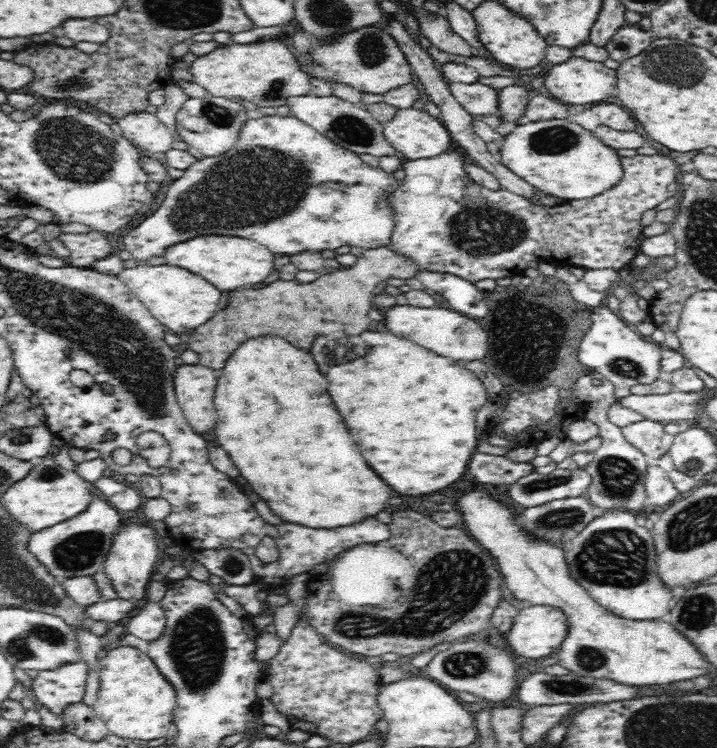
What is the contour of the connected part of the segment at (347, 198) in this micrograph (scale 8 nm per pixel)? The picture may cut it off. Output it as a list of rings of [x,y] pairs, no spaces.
[[[290,115],[248,119],[234,148],[218,156],[197,157],[197,161],[183,172],[182,178],[169,180],[168,193],[160,208],[122,238],[124,249],[134,260],[144,263],[150,258],[158,258],[168,249],[200,236],[234,236],[252,240],[268,248],[273,255],[291,255],[298,250],[320,252],[342,246],[362,249],[387,247],[394,229],[396,220],[391,196],[401,182],[392,173],[366,164],[357,154],[334,144]]]

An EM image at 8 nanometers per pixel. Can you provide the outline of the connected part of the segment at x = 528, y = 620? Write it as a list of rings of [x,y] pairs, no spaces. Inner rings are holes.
[[[535,604],[519,611],[515,623],[509,631],[507,643],[514,653],[530,659],[542,659],[552,655],[562,647],[570,628],[569,616],[561,606],[554,604]]]

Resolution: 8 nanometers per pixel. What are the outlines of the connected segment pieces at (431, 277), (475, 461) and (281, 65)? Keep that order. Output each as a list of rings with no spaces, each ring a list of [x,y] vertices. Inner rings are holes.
[[[417,273],[416,277],[430,292],[444,296],[444,300],[449,301],[450,310],[462,312],[472,318],[486,316],[486,312],[484,314],[472,312],[474,306],[484,302],[484,292],[476,289],[474,283],[448,274]]]
[[[474,454],[468,464],[468,474],[474,482],[480,484],[512,484],[520,476],[526,476],[534,470],[528,463],[512,463],[503,456]]]
[[[258,40],[248,44],[231,43],[197,57],[189,66],[192,81],[200,84],[212,96],[234,100],[249,100],[259,106],[284,106],[287,100],[308,96],[311,78],[300,71],[296,58],[282,42]]]

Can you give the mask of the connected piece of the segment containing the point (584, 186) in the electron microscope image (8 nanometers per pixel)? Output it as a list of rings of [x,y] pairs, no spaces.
[[[576,118],[550,119],[517,125],[512,132],[505,135],[500,148],[499,158],[516,175],[524,178],[540,194],[572,200],[592,199],[616,187],[624,178],[624,166],[616,148],[608,146],[596,133],[586,130],[578,124]]]

